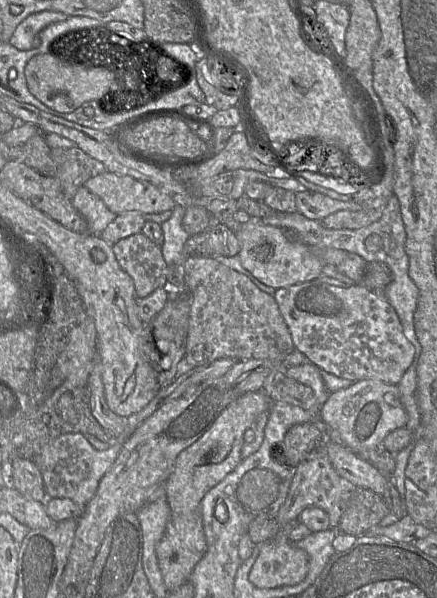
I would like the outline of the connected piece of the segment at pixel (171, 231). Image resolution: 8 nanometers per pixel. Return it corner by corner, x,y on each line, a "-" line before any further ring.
176,204
172,216
161,224
164,242
161,246
163,257
168,266
182,265
184,262
184,245
190,235
183,227
186,208

